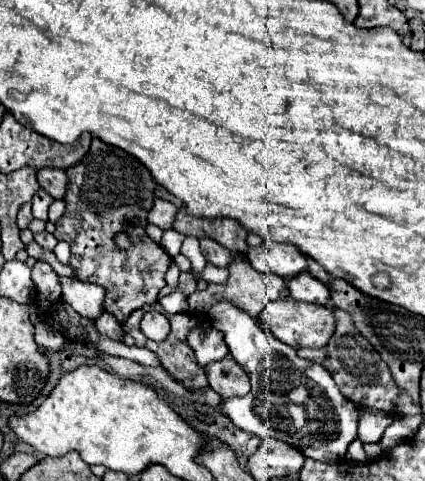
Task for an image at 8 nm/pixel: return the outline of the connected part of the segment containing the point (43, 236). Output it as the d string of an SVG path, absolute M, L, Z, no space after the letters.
M48 231L36 233L36 235L34 235L34 241L36 241L42 249L46 249L46 251L54 251L54 247L56 247L56 243L58 243L58 239L56 239L52 233L48 233Z

